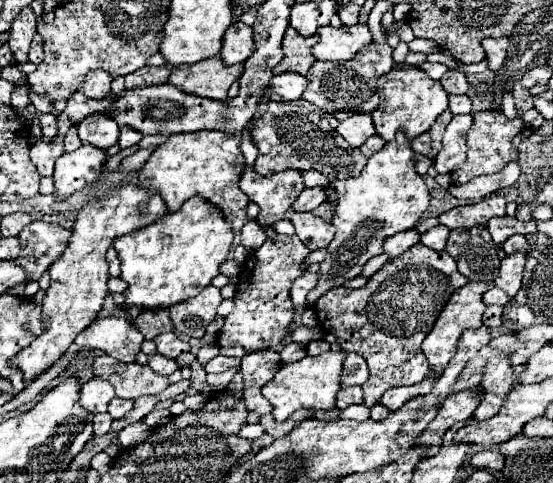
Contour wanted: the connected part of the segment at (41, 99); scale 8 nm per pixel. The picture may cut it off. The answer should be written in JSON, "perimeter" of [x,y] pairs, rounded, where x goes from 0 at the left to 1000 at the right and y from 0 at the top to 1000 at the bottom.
{"perimeter":[[[54,186],[54,215],[65,224],[65,236],[98,236],[101,244],[108,240],[101,228],[98,228],[98,215],[87,207],[87,199],[72,199],[65,195],[61,186]]]}

